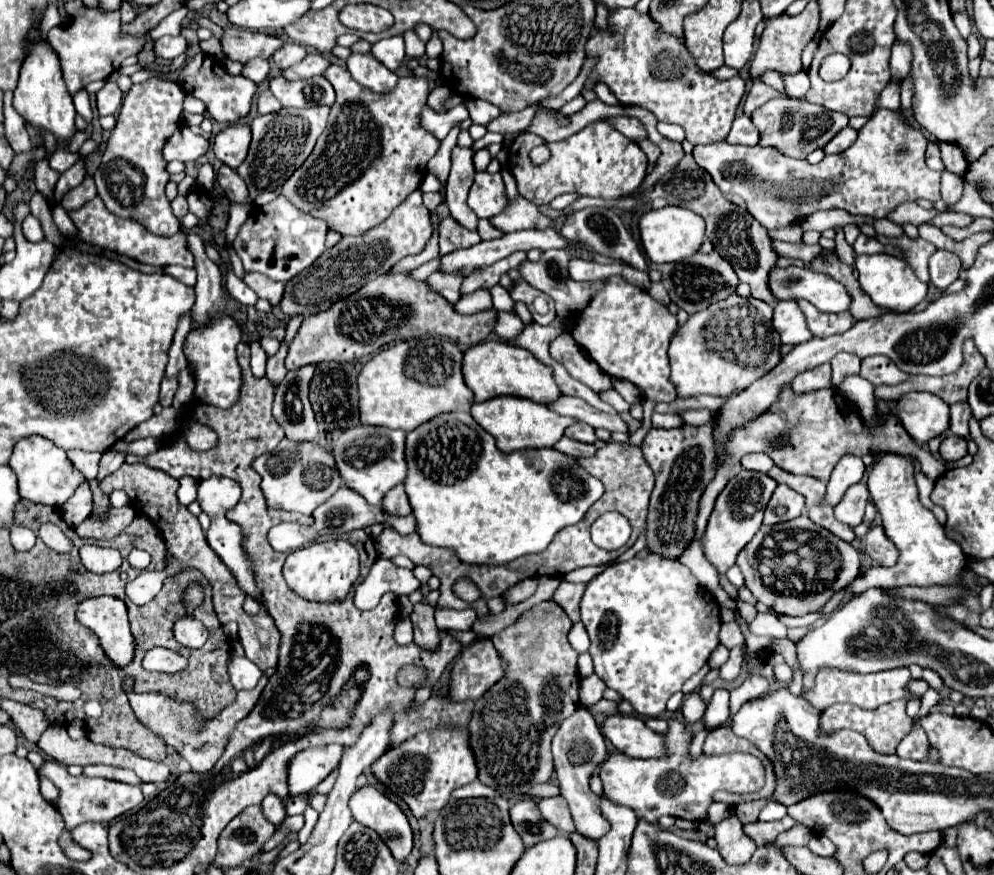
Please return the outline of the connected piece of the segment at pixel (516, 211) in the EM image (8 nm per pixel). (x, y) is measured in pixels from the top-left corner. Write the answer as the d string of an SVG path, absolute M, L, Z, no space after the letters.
M507 166L501 168L501 176L507 192L507 208L489 220L495 228L499 228L501 232L513 232L519 228L543 228L545 224L553 224L551 218L541 214L539 206L519 196L513 174L511 170L507 170Z

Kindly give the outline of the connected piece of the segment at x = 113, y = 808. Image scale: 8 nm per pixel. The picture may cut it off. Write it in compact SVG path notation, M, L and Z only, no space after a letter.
M45 762L41 768L41 774L53 780L53 784L59 790L59 798L55 802L57 810L63 814L67 830L71 830L75 824L83 824L83 820L89 822L111 822L129 810L140 809L144 805L145 797L139 786L131 786L125 782L115 782L107 778L89 778L89 776L71 776L65 766L57 762Z

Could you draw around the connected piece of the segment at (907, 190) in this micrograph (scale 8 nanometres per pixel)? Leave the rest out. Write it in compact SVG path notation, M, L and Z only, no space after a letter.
M879 108L859 130L859 138L851 148L835 156L825 156L819 164L781 156L773 148L737 146L725 140L697 144L693 158L711 174L723 194L741 196L751 216L767 230L773 230L789 226L815 210L841 208L849 214L885 218L903 202L917 198L939 200L941 172L927 168L925 148L925 134L901 118L899 110Z

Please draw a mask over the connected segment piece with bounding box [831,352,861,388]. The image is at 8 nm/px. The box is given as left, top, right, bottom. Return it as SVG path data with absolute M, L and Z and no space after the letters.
M839 352L837 356L833 356L833 360L831 360L831 366L833 366L833 386L839 388L843 376L857 374L859 372L859 364L861 364L861 360L857 356L847 354L847 352Z

